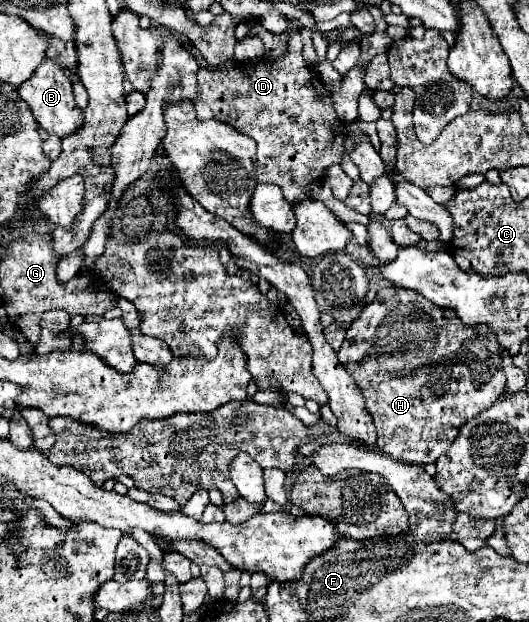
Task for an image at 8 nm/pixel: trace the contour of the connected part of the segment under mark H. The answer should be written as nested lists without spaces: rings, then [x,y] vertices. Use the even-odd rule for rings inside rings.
[[[387,286],[377,292],[375,300],[347,328],[337,354],[363,394],[365,408],[377,428],[377,448],[399,462],[435,462],[451,446],[453,438],[457,438],[459,426],[487,410],[505,388],[501,348],[493,330],[481,324],[465,325],[451,308],[433,306],[427,298],[397,286]]]

